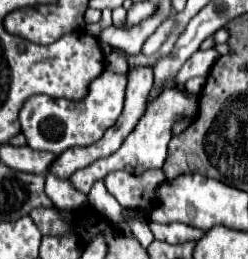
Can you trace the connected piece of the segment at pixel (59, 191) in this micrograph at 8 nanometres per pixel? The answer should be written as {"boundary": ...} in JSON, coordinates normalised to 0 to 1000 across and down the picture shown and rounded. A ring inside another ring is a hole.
{"boundary":[[[190,676],[181,745],[206,761],[214,792],[238,807],[310,815],[335,792],[351,792],[351,761],[335,745],[302,737],[270,691],[230,691],[222,676]]]}

